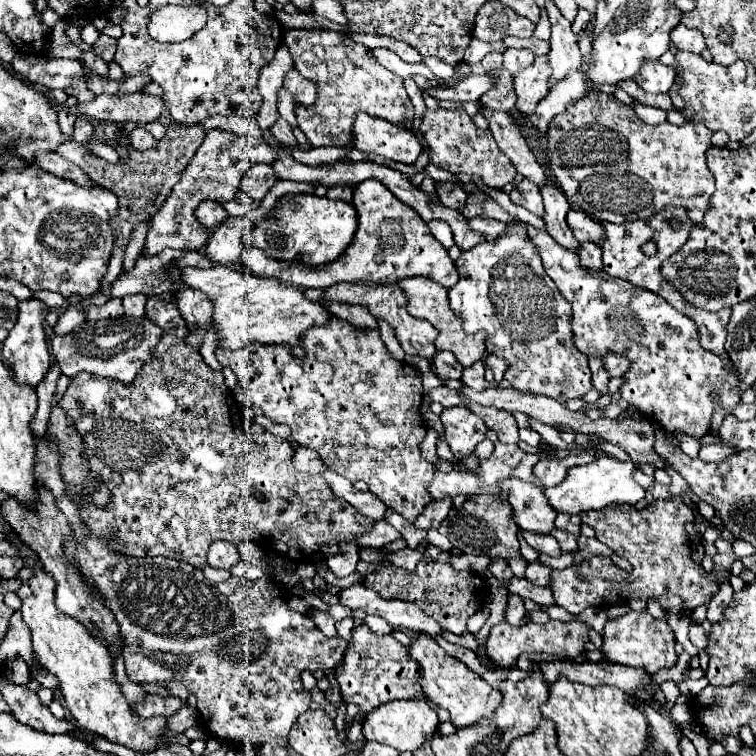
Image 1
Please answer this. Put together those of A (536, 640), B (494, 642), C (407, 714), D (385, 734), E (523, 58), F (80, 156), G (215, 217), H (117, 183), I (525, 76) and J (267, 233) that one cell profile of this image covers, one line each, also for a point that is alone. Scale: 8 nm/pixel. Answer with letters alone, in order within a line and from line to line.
A B
C D
E
F H
G
I
J

